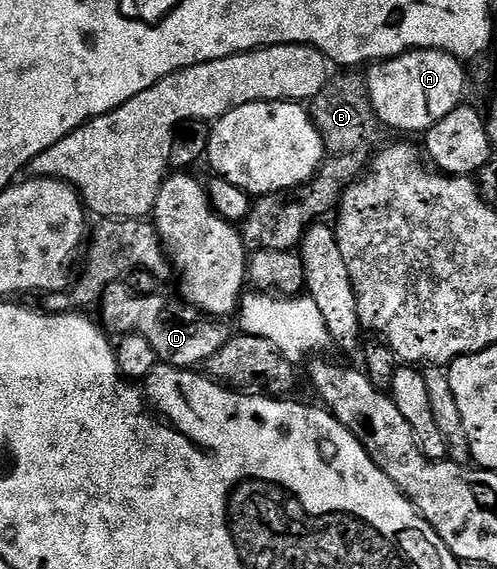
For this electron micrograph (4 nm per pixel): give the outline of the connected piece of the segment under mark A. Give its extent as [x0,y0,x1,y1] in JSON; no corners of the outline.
[365,51,467,133]

